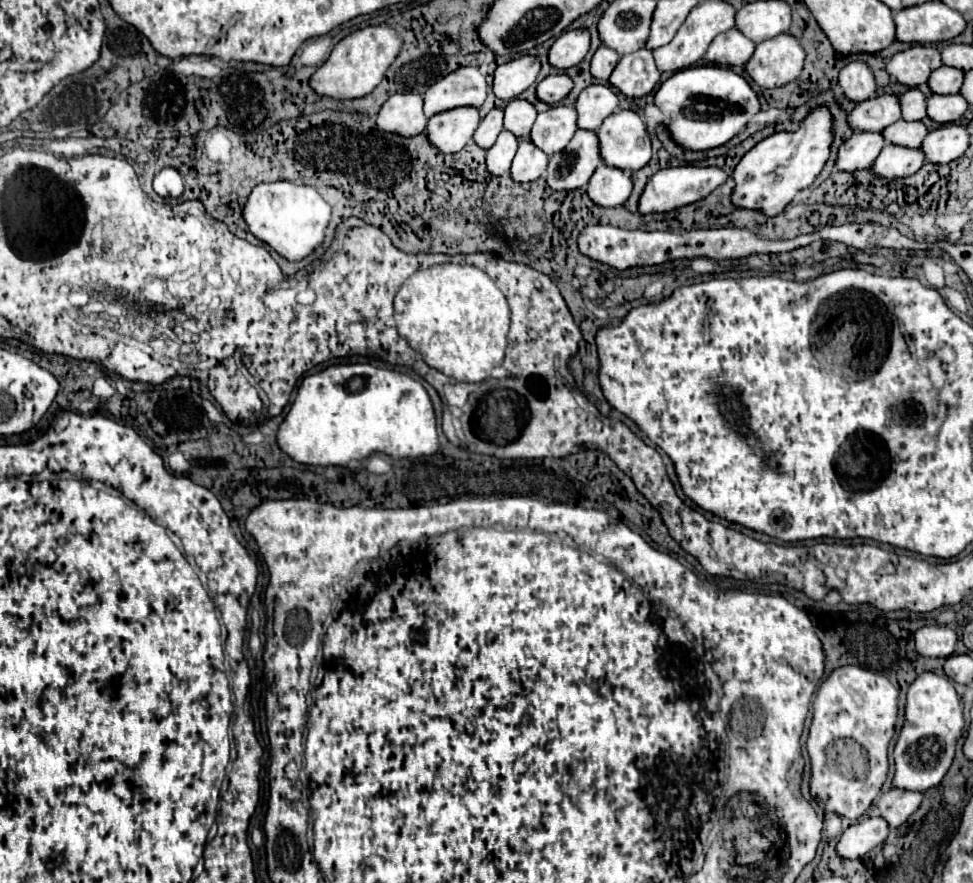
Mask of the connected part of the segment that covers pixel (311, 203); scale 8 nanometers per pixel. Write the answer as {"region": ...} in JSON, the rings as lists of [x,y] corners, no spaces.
{"region":[[[285,180],[257,184],[243,208],[243,220],[247,222],[251,234],[269,244],[287,260],[303,260],[305,256],[309,256],[323,242],[329,218],[329,204],[311,186]]]}

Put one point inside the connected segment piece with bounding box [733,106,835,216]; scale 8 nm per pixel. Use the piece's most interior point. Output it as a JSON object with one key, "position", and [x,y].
{"position":[769,176]}

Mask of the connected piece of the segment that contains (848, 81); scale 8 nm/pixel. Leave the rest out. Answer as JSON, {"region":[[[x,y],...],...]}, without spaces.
{"region":[[[853,60],[839,72],[839,86],[843,88],[845,96],[855,102],[863,102],[867,98],[873,98],[877,94],[875,78],[871,68],[861,62]]]}

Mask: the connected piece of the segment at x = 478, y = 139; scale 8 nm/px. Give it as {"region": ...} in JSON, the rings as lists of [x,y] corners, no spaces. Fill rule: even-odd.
{"region":[[[493,108],[479,124],[479,128],[473,134],[475,144],[479,144],[481,148],[491,148],[493,142],[497,140],[499,132],[503,130],[503,110],[501,108]]]}

